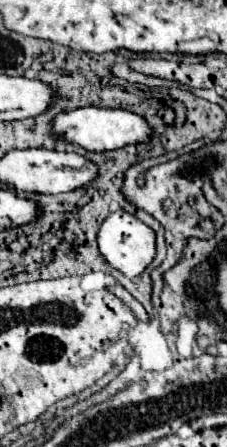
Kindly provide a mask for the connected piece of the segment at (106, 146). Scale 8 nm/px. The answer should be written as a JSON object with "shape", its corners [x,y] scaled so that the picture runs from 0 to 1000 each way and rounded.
{"shape":[[[348,242],[313,251],[269,251],[233,268],[233,291],[278,300],[304,318],[348,322],[374,336],[401,340],[463,340],[463,336],[515,336],[568,322],[648,322],[674,304],[665,277],[577,246],[471,246],[471,242]]]}

